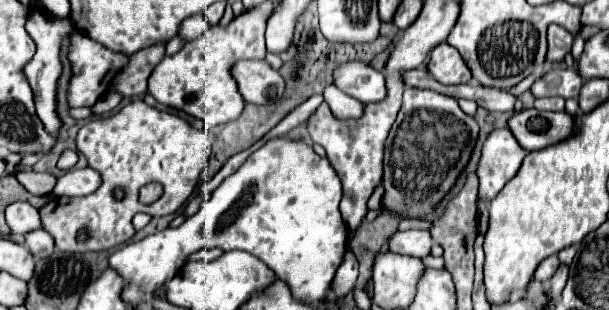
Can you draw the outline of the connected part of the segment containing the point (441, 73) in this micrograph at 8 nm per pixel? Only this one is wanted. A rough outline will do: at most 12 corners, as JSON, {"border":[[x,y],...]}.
{"border":[[447,42],[431,50],[429,72],[441,84],[471,80]]}

